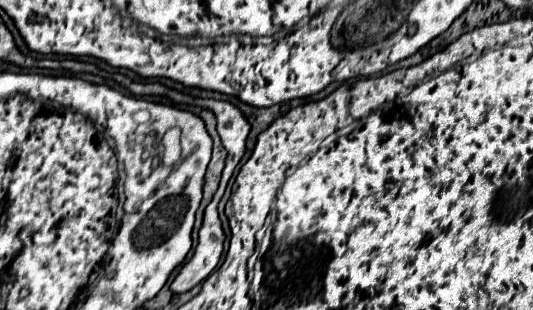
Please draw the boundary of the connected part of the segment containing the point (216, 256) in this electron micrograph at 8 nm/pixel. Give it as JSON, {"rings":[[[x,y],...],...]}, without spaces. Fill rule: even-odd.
{"rings":[[[218,195],[208,203],[204,211],[204,223],[198,233],[198,245],[194,249],[194,255],[186,261],[186,265],[180,269],[180,273],[172,281],[170,289],[174,293],[184,293],[196,287],[214,271],[214,267],[220,261],[226,235],[222,231],[216,205],[218,205]]]}

